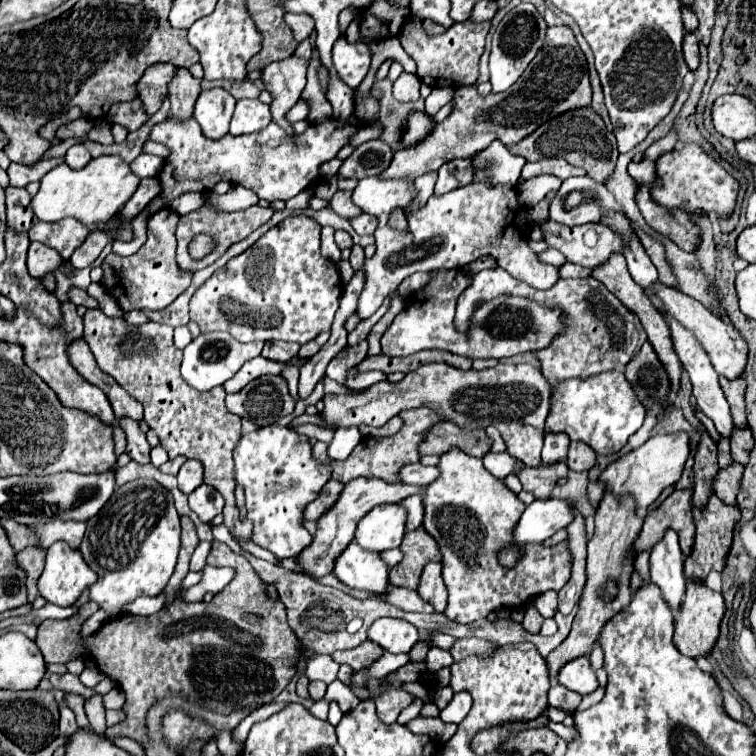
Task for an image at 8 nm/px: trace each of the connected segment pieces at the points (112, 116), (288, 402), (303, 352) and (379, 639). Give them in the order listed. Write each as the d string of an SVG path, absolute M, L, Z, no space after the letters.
M134 98L132 102L114 104L112 112L108 112L108 120L114 122L114 124L116 122L124 124L124 128L128 128L132 132L132 130L138 130L148 120L148 114L146 114L146 110L142 106L142 100Z
M262 376L252 380L236 394L226 396L226 408L240 418L252 420L258 426L274 424L278 418L294 410L296 400L290 396L282 376Z
M322 332L320 336L316 336L314 340L310 340L308 344L304 344L302 348L300 348L300 352L298 352L298 358L308 358L308 356L314 356L320 348L322 348L322 344L326 342L330 338L330 332Z
M396 618L376 620L368 630L368 636L372 642L376 642L378 646L382 646L386 652L392 652L392 654L410 652L412 646L420 640L418 630L412 624Z

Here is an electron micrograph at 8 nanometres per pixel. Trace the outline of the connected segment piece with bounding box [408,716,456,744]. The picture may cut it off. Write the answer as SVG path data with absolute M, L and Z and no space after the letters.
M422 716L408 722L408 728L414 734L426 734L432 740L438 740L440 744L446 744L446 740L456 732L454 724L444 724L440 718L422 718Z

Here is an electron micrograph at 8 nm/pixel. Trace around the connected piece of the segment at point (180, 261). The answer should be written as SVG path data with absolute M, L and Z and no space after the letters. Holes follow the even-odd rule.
M204 204L202 208L186 214L186 216L180 216L180 222L178 222L178 228L176 228L176 240L178 240L178 248L176 248L176 264L182 272L196 272L200 268L206 268L212 264L212 256L220 258L232 244L244 240L246 236L250 236L256 228L260 228L262 224L266 224L270 218L272 218L274 210L272 208L260 208L260 206L250 206L246 210L238 210L238 212L224 212L224 210L218 210L216 206L210 206L210 204ZM200 232L206 232L206 234L212 234L218 242L216 250L212 254L208 254L206 258L202 260L192 260L190 254L188 254L188 244L192 240L192 236L200 234Z

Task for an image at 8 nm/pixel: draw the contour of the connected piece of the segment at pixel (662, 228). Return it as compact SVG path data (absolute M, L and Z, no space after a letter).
M648 186L638 188L636 204L640 208L642 218L646 220L646 224L652 230L670 238L684 252L694 252L698 248L700 228L696 226L696 222L688 214L684 214L684 212L668 214L658 204L652 204L652 198L648 196Z

